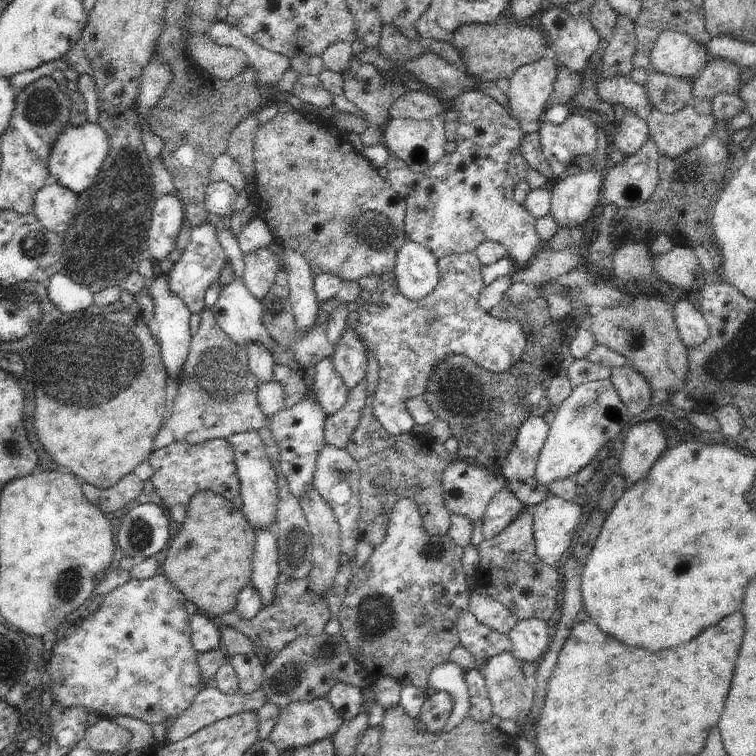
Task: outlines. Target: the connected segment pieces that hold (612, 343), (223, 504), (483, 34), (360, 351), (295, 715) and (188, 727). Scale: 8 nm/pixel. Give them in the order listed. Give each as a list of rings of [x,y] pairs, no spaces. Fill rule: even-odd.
[[[654,292],[647,293],[649,296],[639,296],[635,298],[635,302],[629,307],[612,307],[603,308],[594,312],[587,323],[589,331],[594,335],[596,345],[606,345],[615,350],[626,358],[630,366],[640,373],[649,384],[652,394],[657,392],[659,398],[663,398],[663,394],[677,393],[687,383],[689,376],[688,368],[688,349],[680,340],[677,326],[675,323],[674,302],[662,300],[663,296]]]
[[[200,491],[190,499],[185,521],[180,527],[168,549],[163,566],[164,575],[188,602],[197,606],[198,612],[208,618],[222,618],[226,613],[232,612],[239,594],[251,582],[256,532],[241,510],[214,491]]]
[[[508,15],[489,25],[464,25],[456,29],[450,43],[459,50],[459,65],[482,81],[510,80],[521,66],[536,62],[549,53],[549,42],[542,30],[517,24]]]
[[[347,326],[332,359],[337,375],[344,381],[349,394],[362,379],[365,380],[369,367],[367,351],[355,330]]]
[[[325,697],[313,700],[309,703],[290,703],[281,708],[279,721],[272,729],[269,739],[275,744],[276,748],[278,748],[280,754],[282,754],[284,751],[291,751],[292,749],[313,745],[315,742],[324,739],[333,740],[343,722],[343,718],[332,708],[330,701]]]
[[[209,685],[203,688],[184,712],[168,723],[166,742],[177,743],[209,724],[242,712],[256,712],[267,696],[262,689],[250,695],[224,694],[218,687]]]

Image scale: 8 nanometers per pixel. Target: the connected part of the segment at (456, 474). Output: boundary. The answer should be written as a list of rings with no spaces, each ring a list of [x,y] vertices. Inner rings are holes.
[[[452,462],[443,472],[443,486],[445,489],[445,506],[452,515],[464,515],[471,520],[472,524],[480,521],[487,510],[488,503],[492,500],[494,493],[506,487],[505,478],[502,474],[493,475],[486,469],[475,467],[467,462]]]

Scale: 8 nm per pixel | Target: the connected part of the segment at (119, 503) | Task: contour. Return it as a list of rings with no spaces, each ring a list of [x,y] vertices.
[[[130,473],[118,484],[104,490],[86,482],[81,484],[81,489],[94,506],[97,506],[105,516],[111,517],[122,513],[124,506],[138,498],[146,486],[147,484],[135,473]]]

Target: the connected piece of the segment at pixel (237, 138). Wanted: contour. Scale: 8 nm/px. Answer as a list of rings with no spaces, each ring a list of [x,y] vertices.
[[[250,113],[236,126],[227,146],[227,153],[241,166],[241,171],[246,174],[245,178],[250,178],[254,174],[254,170],[252,170],[252,166],[254,166],[252,164],[253,144],[256,133],[261,126],[256,113]]]

